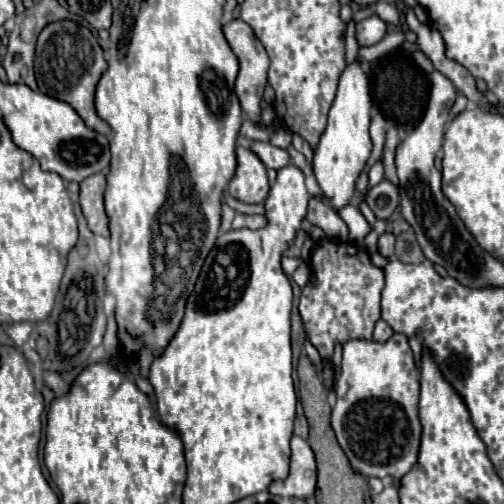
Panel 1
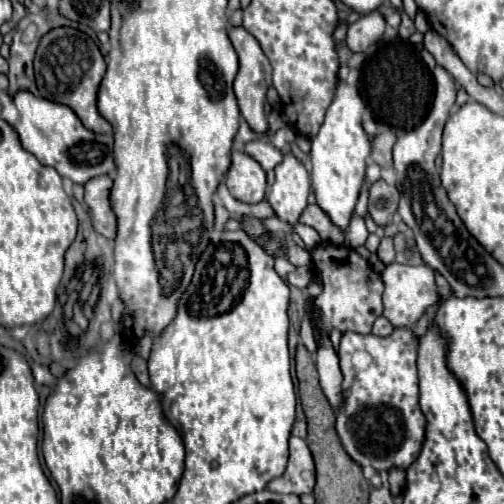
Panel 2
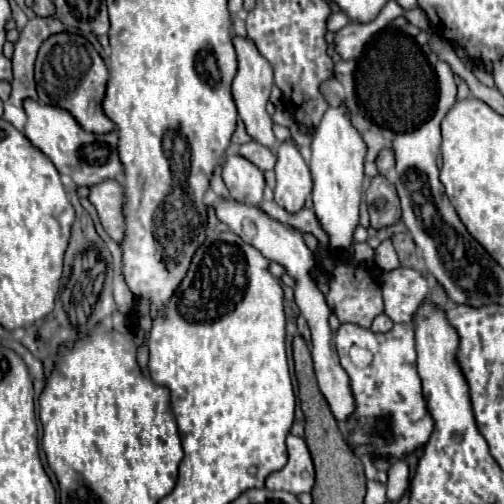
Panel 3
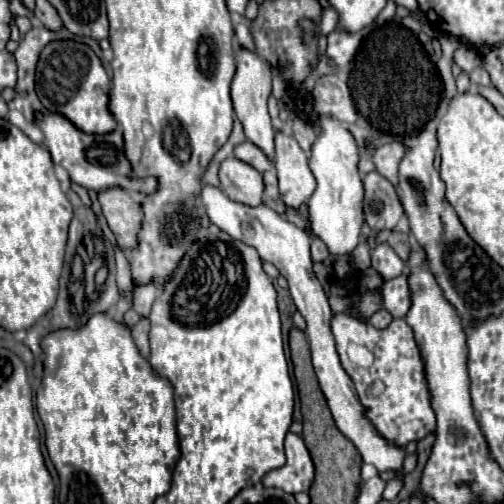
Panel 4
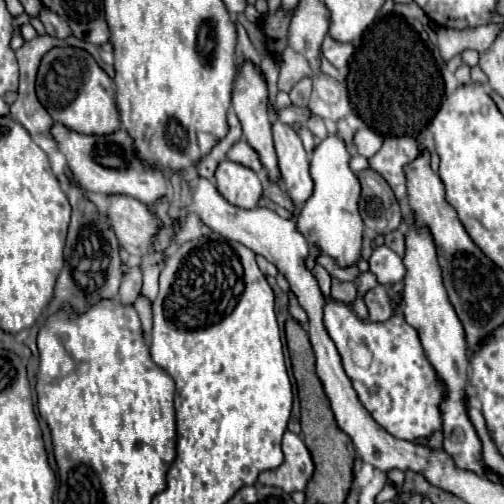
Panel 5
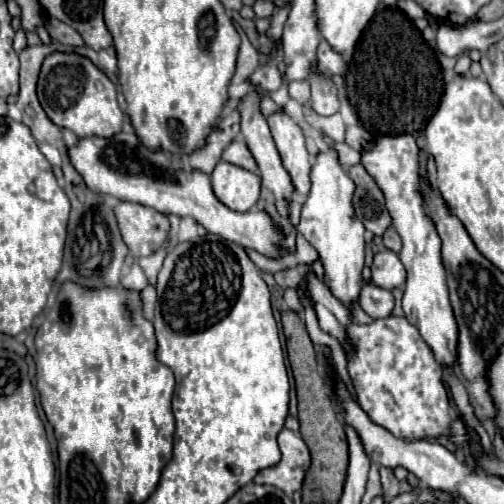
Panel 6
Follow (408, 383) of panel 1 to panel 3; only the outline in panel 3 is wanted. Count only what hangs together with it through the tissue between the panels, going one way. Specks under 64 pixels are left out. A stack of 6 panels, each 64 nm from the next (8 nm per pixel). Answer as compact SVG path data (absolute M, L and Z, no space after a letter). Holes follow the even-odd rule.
M342 324L336 334L336 352L350 376L354 396L354 412L344 422L354 454L362 460L406 460L422 448L430 438L434 422L426 410L416 372L414 328L410 324L394 324L386 334L374 334L356 324Z

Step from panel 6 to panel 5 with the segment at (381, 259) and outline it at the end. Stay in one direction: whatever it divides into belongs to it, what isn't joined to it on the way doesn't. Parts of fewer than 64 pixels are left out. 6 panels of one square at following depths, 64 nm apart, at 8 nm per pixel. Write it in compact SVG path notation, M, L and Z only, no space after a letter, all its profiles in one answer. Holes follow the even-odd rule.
M376 246L370 256L370 270L376 274L378 282L384 286L392 286L402 280L406 274L402 258L392 252L388 246Z

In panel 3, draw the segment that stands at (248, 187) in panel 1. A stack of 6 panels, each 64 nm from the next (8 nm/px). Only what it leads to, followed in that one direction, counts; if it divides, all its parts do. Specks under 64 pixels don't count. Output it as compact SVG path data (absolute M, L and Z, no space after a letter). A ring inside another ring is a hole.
M230 154L222 166L222 178L230 196L240 204L256 206L264 192L264 174L240 154Z

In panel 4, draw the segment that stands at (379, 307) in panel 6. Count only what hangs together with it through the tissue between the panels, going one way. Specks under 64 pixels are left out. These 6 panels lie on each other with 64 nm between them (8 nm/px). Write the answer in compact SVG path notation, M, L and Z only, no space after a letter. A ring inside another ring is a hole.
M378 310L372 318L370 318L370 324L374 326L374 328L380 328L380 330L384 330L384 328L388 328L388 324L392 322L392 316L390 316L390 312L388 310Z

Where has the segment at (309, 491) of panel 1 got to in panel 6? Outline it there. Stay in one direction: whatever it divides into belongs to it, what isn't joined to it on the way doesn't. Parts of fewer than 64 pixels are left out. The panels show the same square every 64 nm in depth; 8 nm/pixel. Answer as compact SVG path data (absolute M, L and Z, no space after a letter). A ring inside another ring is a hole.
M286 428L278 434L278 444L280 444L282 460L272 468L260 470L254 482L276 486L288 496L292 496L294 492L302 490L304 476L310 468L310 452L304 440Z

